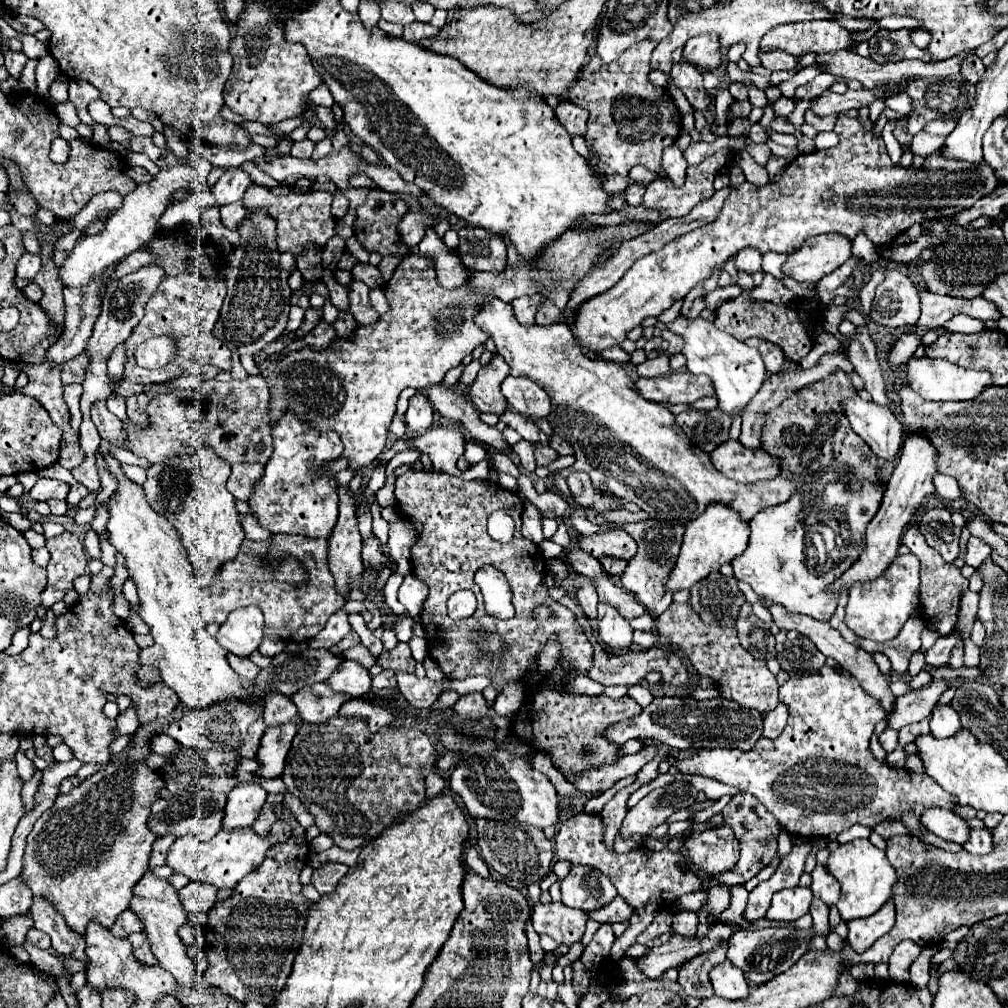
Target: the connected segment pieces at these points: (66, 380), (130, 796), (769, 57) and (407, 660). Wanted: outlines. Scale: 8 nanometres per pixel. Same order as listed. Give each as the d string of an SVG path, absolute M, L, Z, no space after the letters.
M79 354L77 358L65 362L63 368L61 368L61 380L63 380L63 384L71 384L71 382L81 384L83 378L85 378L87 362L89 362L89 358L85 358L85 354Z
M177 708L163 720L139 726L125 752L113 756L113 762L105 770L83 780L69 794L59 796L55 804L41 814L31 834L27 836L23 870L19 878L29 886L33 896L49 898L49 902L53 902L57 912L61 912L71 930L83 930L79 934L85 934L89 922L95 920L109 930L117 916L129 908L133 886L149 868L147 862L157 836L151 834L151 830L147 828L147 816L151 812L149 806L159 798L157 792L165 786L165 782L155 770L145 766L145 756L149 754L147 740L155 732L165 732L169 722L181 718L181 712L183 710Z
M767 52L767 54L761 54L759 58L767 70L795 70L795 68L799 68L799 58L789 56L785 52Z
M401 642L401 646L395 646L393 650L383 652L379 656L377 664L385 670L395 670L395 672L401 670L401 672L409 672L409 674L415 672L415 660L411 656L411 650L409 650L407 642Z

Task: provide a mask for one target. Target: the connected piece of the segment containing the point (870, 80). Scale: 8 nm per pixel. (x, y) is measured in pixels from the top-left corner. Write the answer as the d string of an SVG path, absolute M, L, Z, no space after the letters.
M839 50L833 54L819 54L817 62L823 64L827 68L827 72L841 76L841 78L855 78L859 80L865 88L881 88L881 86L889 86L895 82L901 82L905 78L923 78L923 76L951 76L951 74L959 74L961 64L965 62L965 58L973 56L975 50L969 50L965 54L957 54L955 58L949 60L941 60L941 62L921 62L921 60L899 60L899 62L885 62L885 64L877 64L871 58L863 58L859 56L855 50Z

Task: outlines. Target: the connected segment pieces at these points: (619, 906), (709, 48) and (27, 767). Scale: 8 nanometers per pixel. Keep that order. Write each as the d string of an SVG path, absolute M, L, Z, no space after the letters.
M615 896L609 904L601 906L601 910L593 910L593 914L589 914L591 920L597 920L597 922L627 922L633 914L633 908L621 898L621 896Z
M703 34L691 38L683 48L683 60L693 62L701 70L717 70L721 66L721 52L715 34Z
M17 750L17 756L15 756L15 762L17 762L17 772L19 772L19 778L23 782L31 780L33 774L35 774L35 766L33 766L33 760L29 760L23 752Z

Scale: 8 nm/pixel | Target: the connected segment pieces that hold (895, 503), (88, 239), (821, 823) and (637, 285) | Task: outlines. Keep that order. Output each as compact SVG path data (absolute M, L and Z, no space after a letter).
M907 434L897 466L887 482L879 512L867 524L865 550L861 552L857 562L845 574L841 574L841 578L837 578L833 586L829 586L829 590L843 592L843 590L849 590L857 582L859 584L873 582L873 578L879 578L889 568L889 562L893 562L893 558L897 556L905 526L911 522L911 518L919 510L923 498L929 494L935 494L935 486L933 486L935 474L937 474L937 448L929 442L929 438L925 438L925 434Z
M171 166L163 168L155 174L155 180L151 184L139 184L131 194L123 198L121 208L117 208L107 220L105 230L95 236L81 236L71 252L67 252L65 262L59 268L59 280L61 286L85 286L93 278L101 276L109 266L117 264L119 260L127 258L135 250L139 250L145 242L153 238L157 232L157 222L161 214L169 206L169 196L181 188L187 188L191 180L195 180L195 170L191 166Z
M823 666L817 674L803 678L789 678L779 688L779 700L789 710L789 724L775 738L759 738L753 750L737 750L737 748L713 748L701 750L693 758L679 760L669 756L669 764L677 766L683 774L701 774L715 780L721 780L729 786L737 786L743 792L753 794L791 834L799 834L803 838L813 836L829 836L831 832L839 834L853 824L863 824L867 828L875 828L885 820L901 820L903 812L913 812L921 818L921 810L927 808L945 808L955 812L961 818L975 818L977 810L973 806L959 806L953 802L953 796L945 794L933 778L927 774L913 774L907 770L895 770L887 762L877 762L869 750L869 738L873 736L875 724L885 720L885 708L877 698L865 694L861 684L853 676L839 676L833 668Z
M857 110L839 114L835 128L839 146L799 154L779 182L765 186L743 182L729 194L721 214L709 226L683 234L661 250L643 256L613 288L585 300L567 322L575 342L595 354L619 346L627 332L637 328L647 316L659 316L675 300L685 298L713 268L723 268L723 262L745 246L753 246L761 254L791 254L811 236L837 232L853 240L857 232L865 232L873 244L883 248L907 232L911 224L971 208L997 186L997 176L985 162L975 168L965 162L943 160L939 152L929 154L919 170L893 164L883 140L861 128Z

